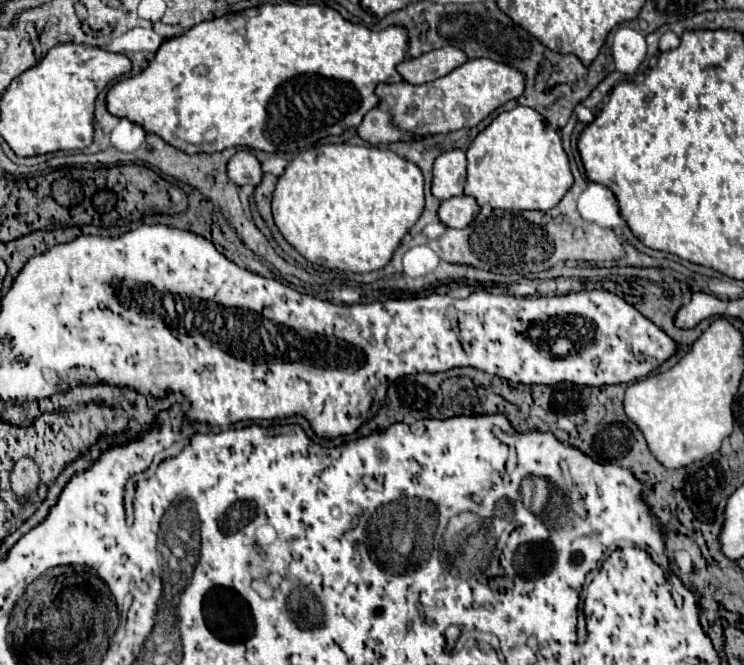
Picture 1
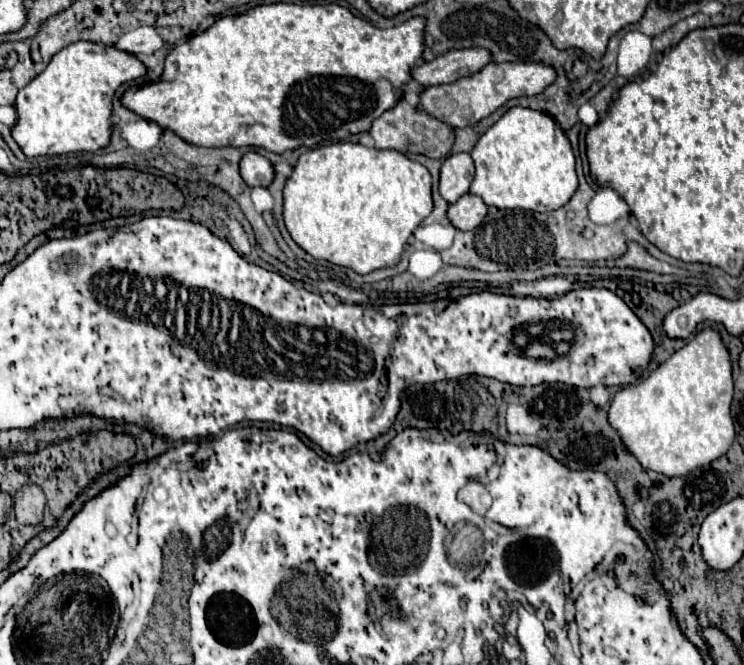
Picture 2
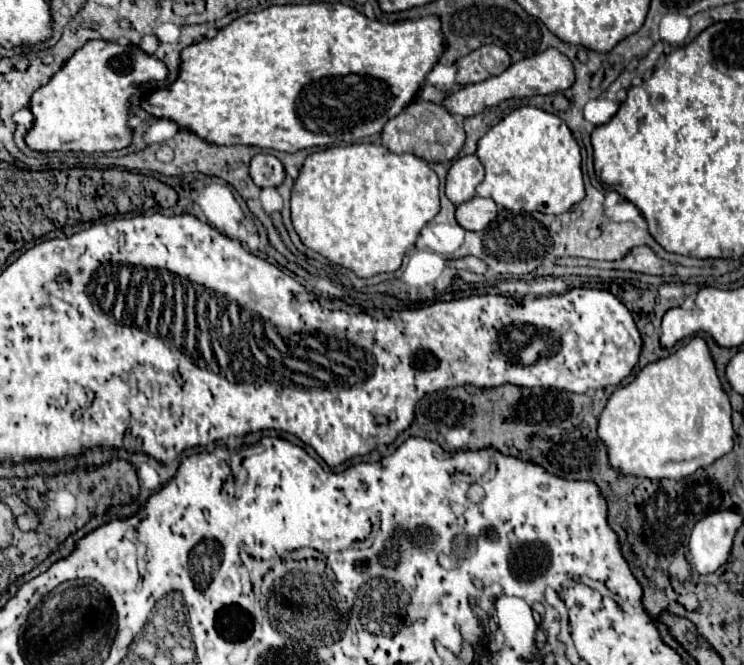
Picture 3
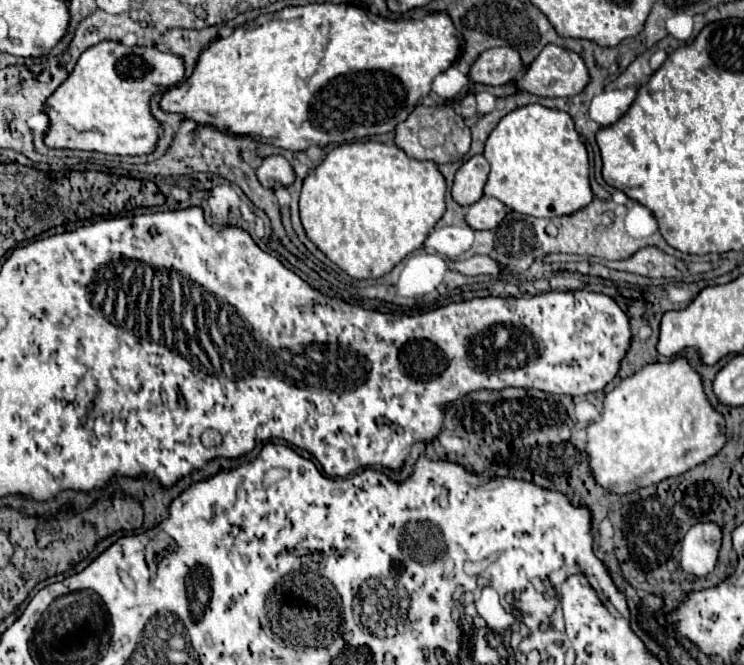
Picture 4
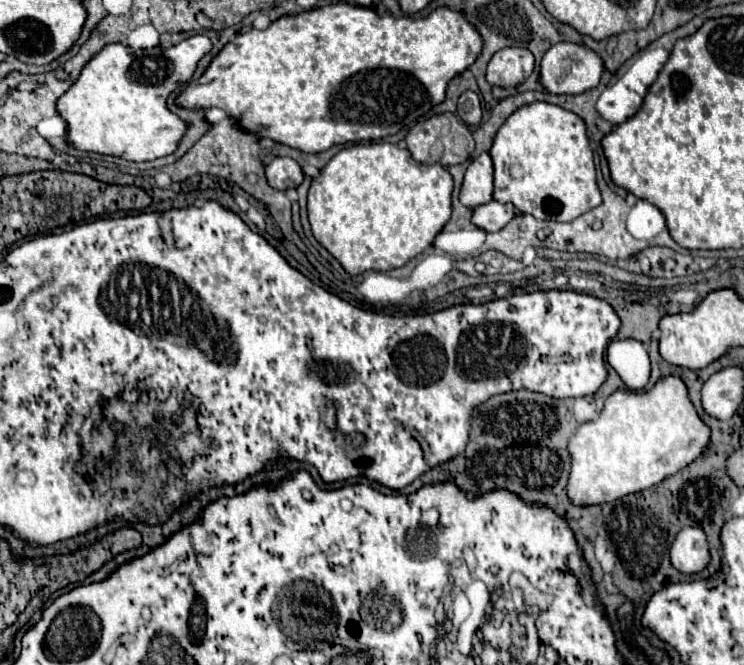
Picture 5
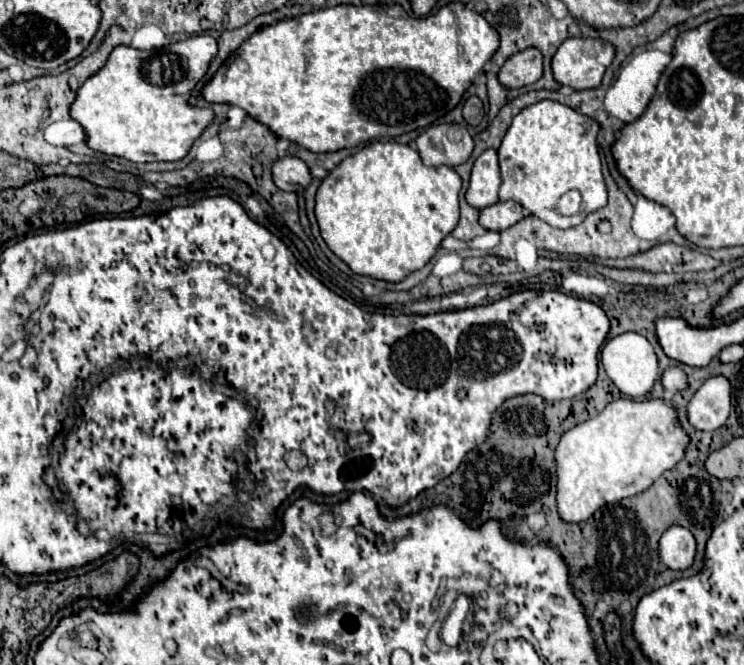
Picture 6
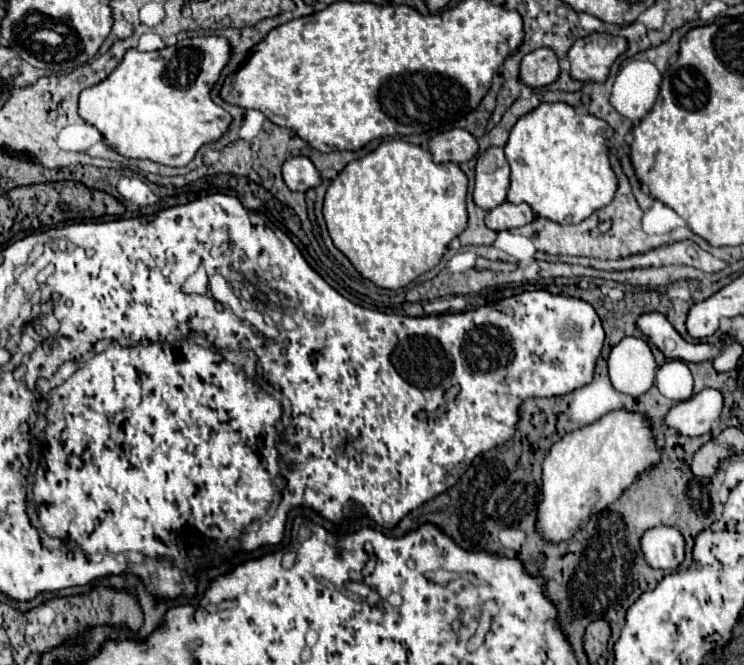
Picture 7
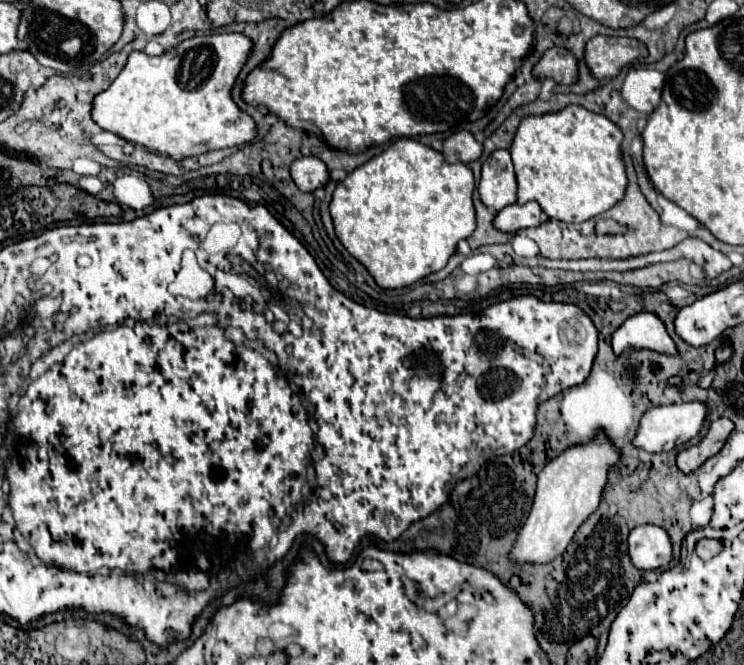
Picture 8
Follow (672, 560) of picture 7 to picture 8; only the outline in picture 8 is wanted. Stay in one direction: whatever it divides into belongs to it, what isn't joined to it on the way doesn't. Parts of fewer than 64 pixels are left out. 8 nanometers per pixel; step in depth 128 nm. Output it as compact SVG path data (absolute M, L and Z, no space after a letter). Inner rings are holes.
M646 524L638 526L628 536L630 560L640 570L664 570L672 562L672 542L664 528Z

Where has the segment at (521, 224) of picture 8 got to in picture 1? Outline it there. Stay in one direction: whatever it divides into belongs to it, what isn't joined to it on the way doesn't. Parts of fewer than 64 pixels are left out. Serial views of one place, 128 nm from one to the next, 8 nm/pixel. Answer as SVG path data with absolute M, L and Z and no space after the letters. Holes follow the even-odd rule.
M454 196L440 202L438 218L448 228L466 228L478 214L478 204L472 196Z

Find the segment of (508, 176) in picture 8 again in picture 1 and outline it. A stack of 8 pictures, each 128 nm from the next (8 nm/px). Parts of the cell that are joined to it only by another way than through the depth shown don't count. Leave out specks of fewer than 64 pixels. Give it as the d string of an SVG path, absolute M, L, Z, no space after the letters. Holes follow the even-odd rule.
M462 150L442 152L432 168L432 194L438 200L460 196L466 182L466 154Z

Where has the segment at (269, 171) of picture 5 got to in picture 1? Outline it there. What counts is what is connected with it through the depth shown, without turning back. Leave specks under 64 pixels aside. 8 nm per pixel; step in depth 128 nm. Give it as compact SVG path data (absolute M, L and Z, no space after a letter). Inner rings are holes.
M240 150L236 152L230 160L228 160L228 166L226 166L226 172L228 172L228 178L238 184L238 186L244 186L244 184L260 184L262 180L262 170L260 170L260 162L256 160L254 154L246 152L246 150Z

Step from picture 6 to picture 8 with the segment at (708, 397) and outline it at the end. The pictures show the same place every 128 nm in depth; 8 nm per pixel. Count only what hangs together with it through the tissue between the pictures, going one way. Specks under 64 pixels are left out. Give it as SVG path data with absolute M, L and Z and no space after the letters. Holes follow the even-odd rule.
M700 400L678 402L678 404L668 404L668 406L654 406L642 416L638 434L634 438L634 446L638 446L640 450L646 450L646 452L652 452L652 454L662 452L662 450L672 450L672 448L688 442L690 438L698 436L706 416L708 416L708 406Z

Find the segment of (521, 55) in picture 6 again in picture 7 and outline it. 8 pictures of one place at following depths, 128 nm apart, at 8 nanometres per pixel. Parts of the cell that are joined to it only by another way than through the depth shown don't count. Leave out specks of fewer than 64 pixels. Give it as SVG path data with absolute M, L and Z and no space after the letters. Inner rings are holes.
M550 48L528 52L520 64L520 82L530 88L542 88L558 78L558 58Z

